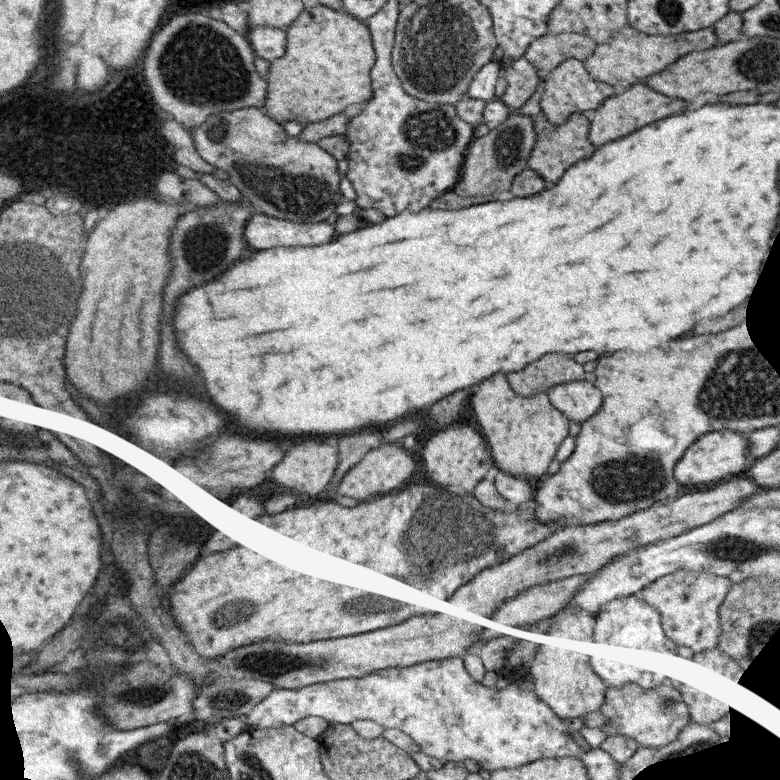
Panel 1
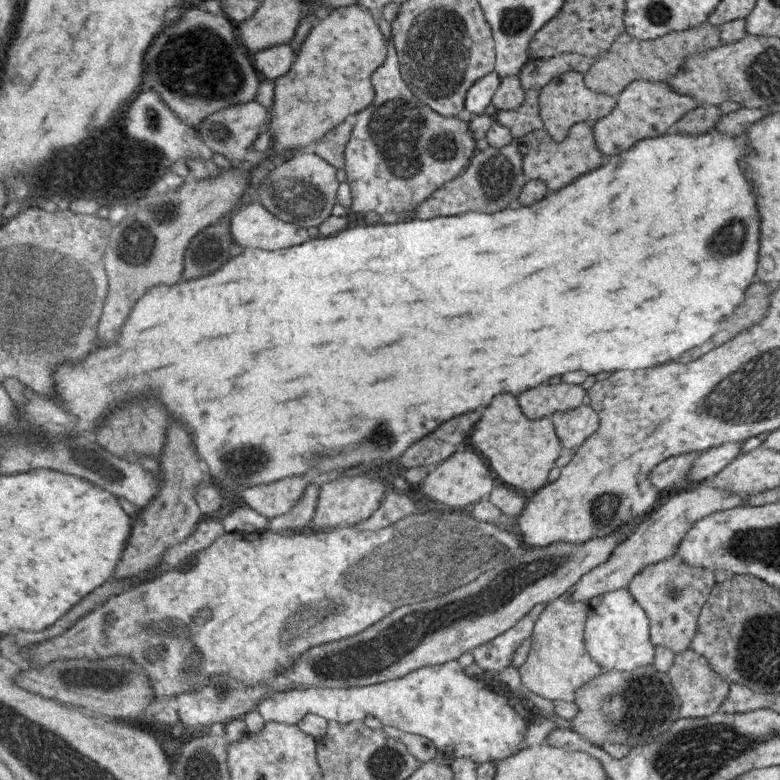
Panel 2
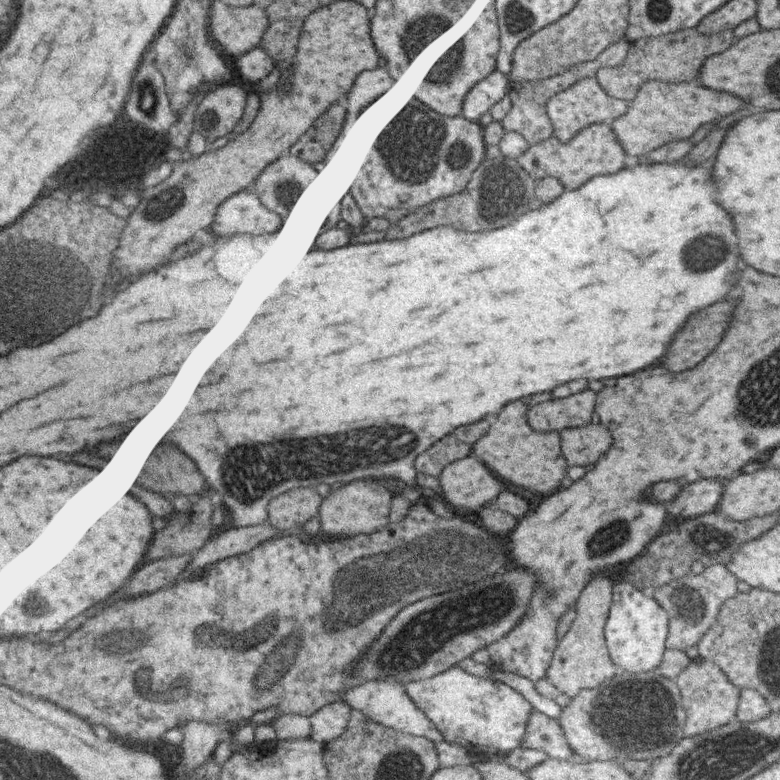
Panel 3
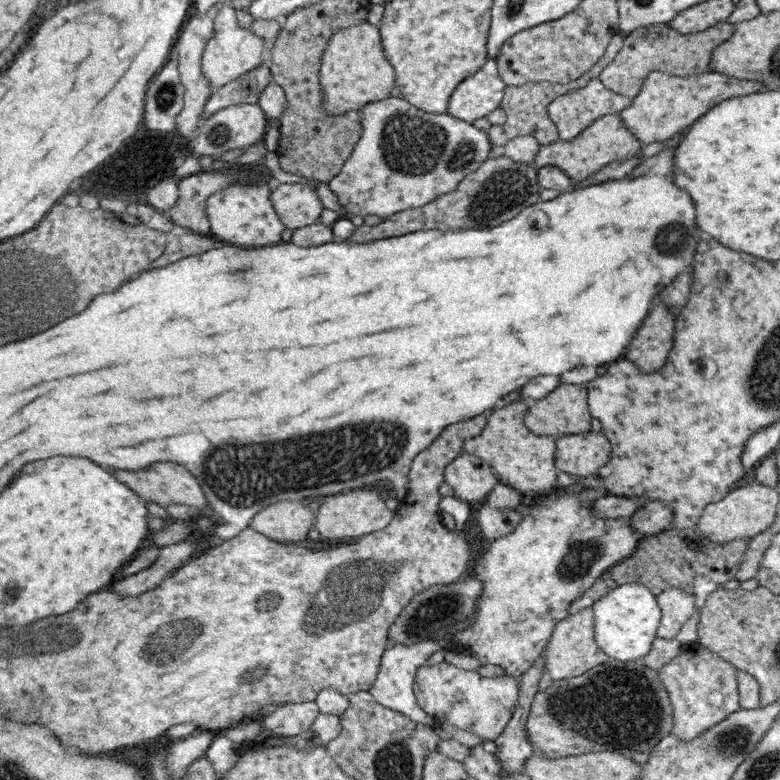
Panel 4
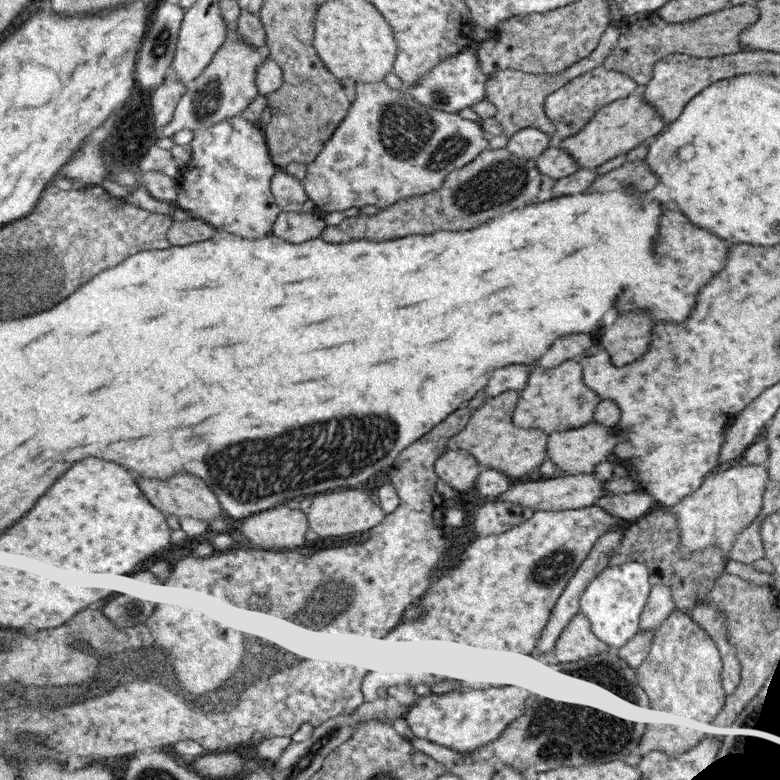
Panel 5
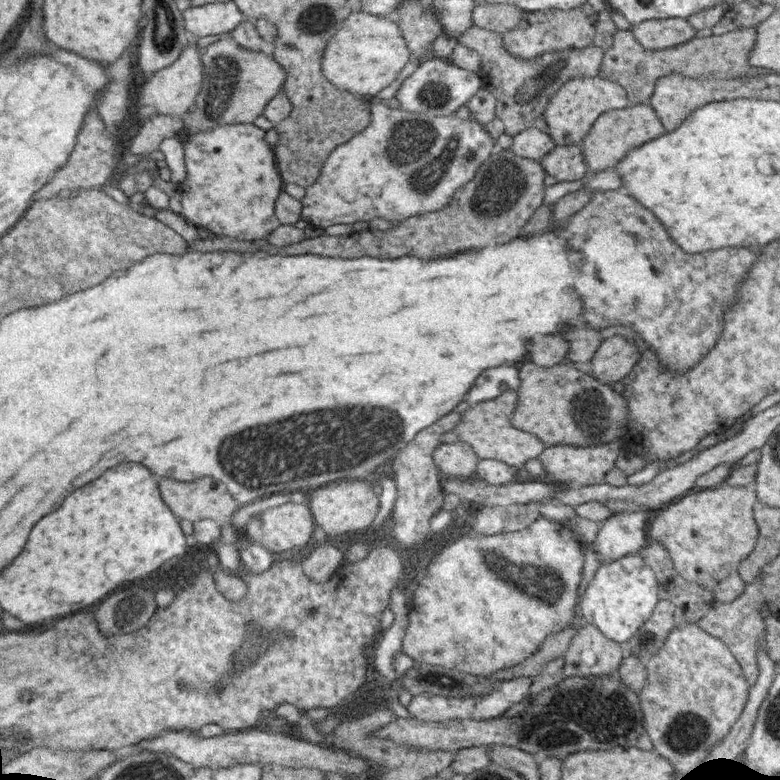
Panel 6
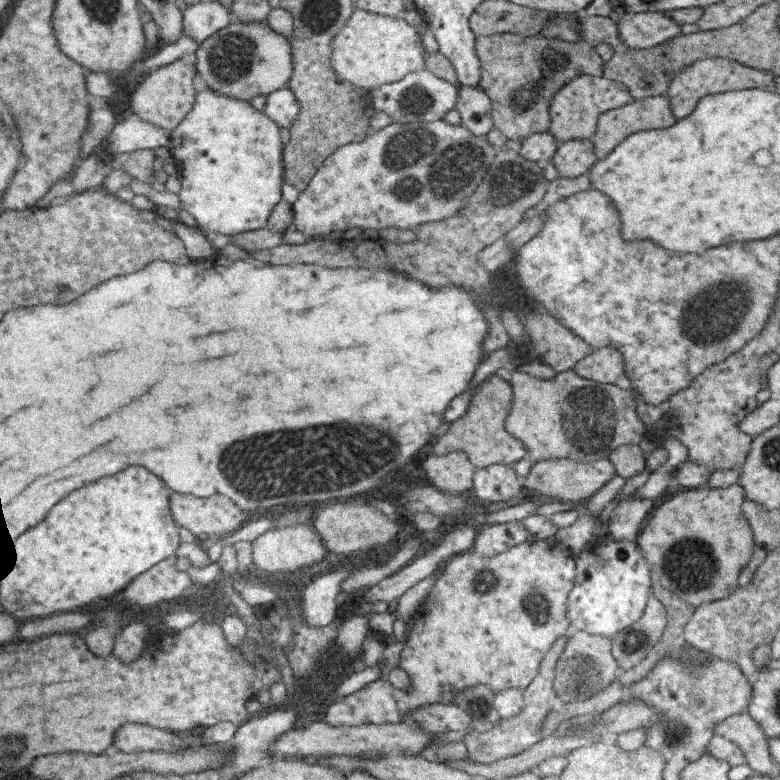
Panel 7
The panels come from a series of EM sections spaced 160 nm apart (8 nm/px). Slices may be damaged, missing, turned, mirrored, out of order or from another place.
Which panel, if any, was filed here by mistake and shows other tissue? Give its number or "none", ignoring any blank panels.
none

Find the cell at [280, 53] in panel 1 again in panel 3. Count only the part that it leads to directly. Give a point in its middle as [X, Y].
[254, 66]

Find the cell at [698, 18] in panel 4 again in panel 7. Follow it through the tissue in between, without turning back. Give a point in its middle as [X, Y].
[638, 30]

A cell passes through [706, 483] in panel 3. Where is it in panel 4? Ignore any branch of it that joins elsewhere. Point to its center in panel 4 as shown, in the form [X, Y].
[655, 516]

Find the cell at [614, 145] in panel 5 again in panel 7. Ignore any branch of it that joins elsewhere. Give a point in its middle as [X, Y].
[654, 112]

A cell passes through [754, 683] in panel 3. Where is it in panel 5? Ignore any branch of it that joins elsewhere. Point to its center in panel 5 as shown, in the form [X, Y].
[759, 622]

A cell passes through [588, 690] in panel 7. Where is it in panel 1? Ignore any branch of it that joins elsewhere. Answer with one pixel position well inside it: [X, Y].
[561, 675]

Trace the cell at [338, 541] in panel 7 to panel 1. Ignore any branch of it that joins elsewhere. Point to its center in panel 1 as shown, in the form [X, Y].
[384, 471]

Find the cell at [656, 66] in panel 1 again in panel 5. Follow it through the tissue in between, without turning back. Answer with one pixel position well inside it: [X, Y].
[644, 39]

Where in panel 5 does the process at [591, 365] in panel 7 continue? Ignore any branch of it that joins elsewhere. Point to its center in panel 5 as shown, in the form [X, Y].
[627, 338]

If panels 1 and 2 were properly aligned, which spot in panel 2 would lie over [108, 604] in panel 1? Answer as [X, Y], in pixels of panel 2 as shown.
[109, 592]

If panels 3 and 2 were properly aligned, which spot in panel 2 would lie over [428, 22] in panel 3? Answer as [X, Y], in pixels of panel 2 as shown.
[431, 26]

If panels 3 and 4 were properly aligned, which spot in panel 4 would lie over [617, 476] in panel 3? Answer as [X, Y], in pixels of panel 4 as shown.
[613, 480]

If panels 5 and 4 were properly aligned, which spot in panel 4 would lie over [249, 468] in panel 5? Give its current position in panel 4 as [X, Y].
[249, 474]

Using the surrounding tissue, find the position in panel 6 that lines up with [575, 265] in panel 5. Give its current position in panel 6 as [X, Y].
[578, 276]

